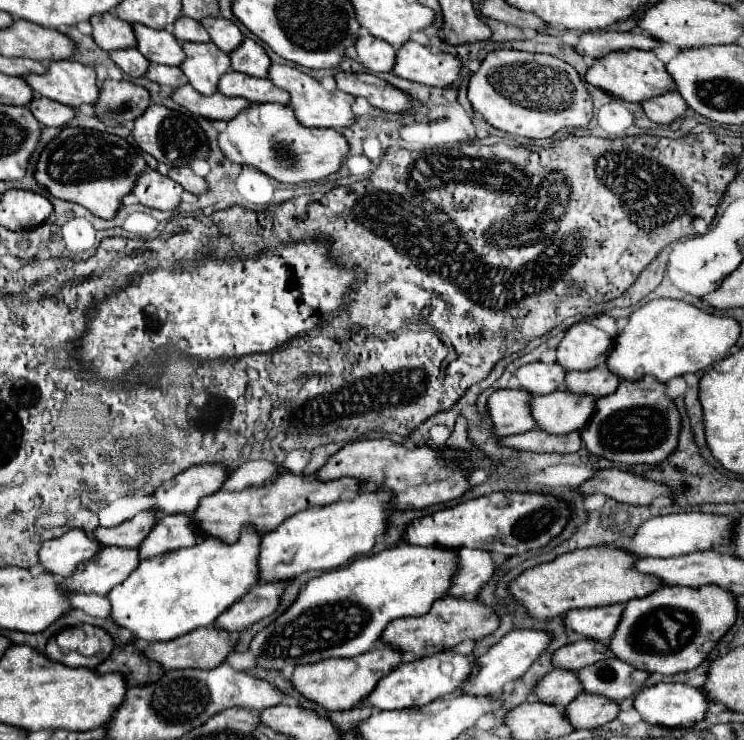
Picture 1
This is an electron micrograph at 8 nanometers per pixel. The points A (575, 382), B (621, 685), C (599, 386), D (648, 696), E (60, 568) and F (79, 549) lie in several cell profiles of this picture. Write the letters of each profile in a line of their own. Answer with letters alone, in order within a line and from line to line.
A C
B
D
E F

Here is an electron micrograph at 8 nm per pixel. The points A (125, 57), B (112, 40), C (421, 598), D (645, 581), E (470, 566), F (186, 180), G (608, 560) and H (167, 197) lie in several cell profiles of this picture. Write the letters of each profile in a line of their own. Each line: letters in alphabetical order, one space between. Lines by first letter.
A
B
C
D G
E
F
H

